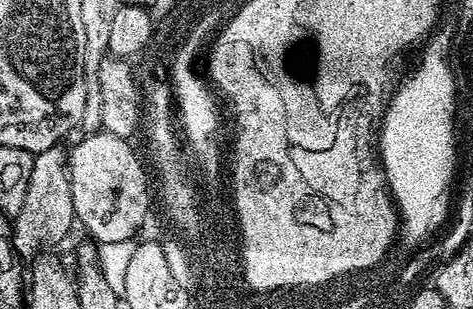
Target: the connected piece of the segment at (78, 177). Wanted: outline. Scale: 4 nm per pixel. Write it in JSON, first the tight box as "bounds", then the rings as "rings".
{"bounds":[67,130,149,245],"rings":[[[100,130],[82,138],[67,156],[76,221],[82,223],[100,245],[134,239],[137,231],[133,229],[133,198],[137,196],[135,188],[139,188],[135,184],[143,184],[143,179],[149,176],[148,169],[137,158],[131,144],[117,135]]]}

